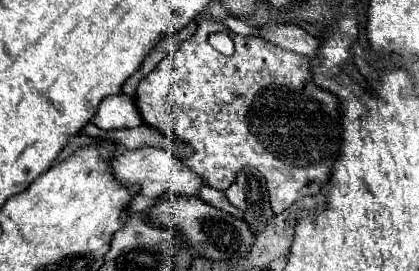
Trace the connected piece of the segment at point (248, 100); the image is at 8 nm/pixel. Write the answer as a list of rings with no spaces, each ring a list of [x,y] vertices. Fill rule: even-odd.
[[[200,20],[198,22],[198,30],[196,34],[182,42],[178,46],[178,50],[174,50],[172,54],[168,54],[166,58],[162,58],[158,62],[158,66],[154,68],[154,72],[150,72],[138,86],[138,92],[136,92],[136,106],[144,118],[146,124],[166,132],[168,136],[176,136],[180,138],[182,142],[190,144],[192,146],[192,156],[186,160],[186,166],[190,170],[194,170],[198,176],[202,176],[206,180],[208,186],[216,188],[216,190],[226,190],[236,174],[240,172],[240,168],[258,168],[258,172],[264,176],[266,180],[266,188],[268,188],[268,196],[272,200],[272,210],[274,214],[280,214],[284,212],[286,208],[290,208],[296,200],[304,198],[304,196],[314,196],[318,194],[330,180],[330,172],[334,168],[334,162],[338,158],[338,152],[340,152],[340,146],[342,146],[342,132],[340,132],[340,106],[338,106],[338,98],[334,94],[328,94],[328,90],[320,90],[320,86],[316,86],[312,82],[312,60],[308,56],[302,56],[302,54],[296,54],[296,52],[288,52],[288,50],[280,50],[278,46],[272,46],[270,42],[260,42],[260,38],[254,38],[254,36],[240,36],[240,34],[234,34],[230,32],[230,28],[222,22],[216,22],[216,20]],[[212,32],[228,32],[230,38],[234,40],[234,54],[232,56],[224,56],[220,54],[218,50],[214,50],[210,44],[208,44],[208,34]]]

